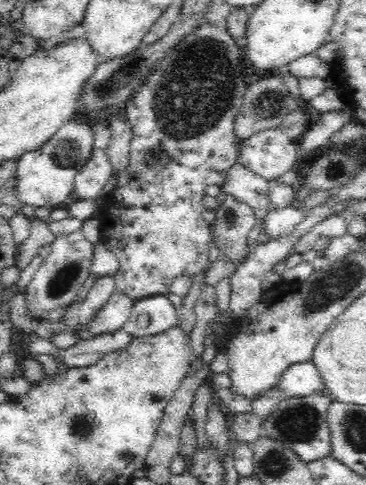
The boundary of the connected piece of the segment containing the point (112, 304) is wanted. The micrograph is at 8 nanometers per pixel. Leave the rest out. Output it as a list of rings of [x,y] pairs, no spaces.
[[[115,291],[111,298],[95,312],[91,320],[82,327],[72,330],[74,337],[81,342],[119,330],[129,320],[133,305],[133,300],[129,300],[124,294]]]

